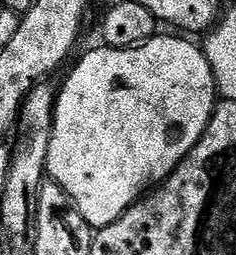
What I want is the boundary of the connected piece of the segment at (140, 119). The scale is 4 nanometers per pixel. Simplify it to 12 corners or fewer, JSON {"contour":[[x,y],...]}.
{"contour":[[205,49],[88,51],[57,91],[46,172],[91,228],[196,148]]}

